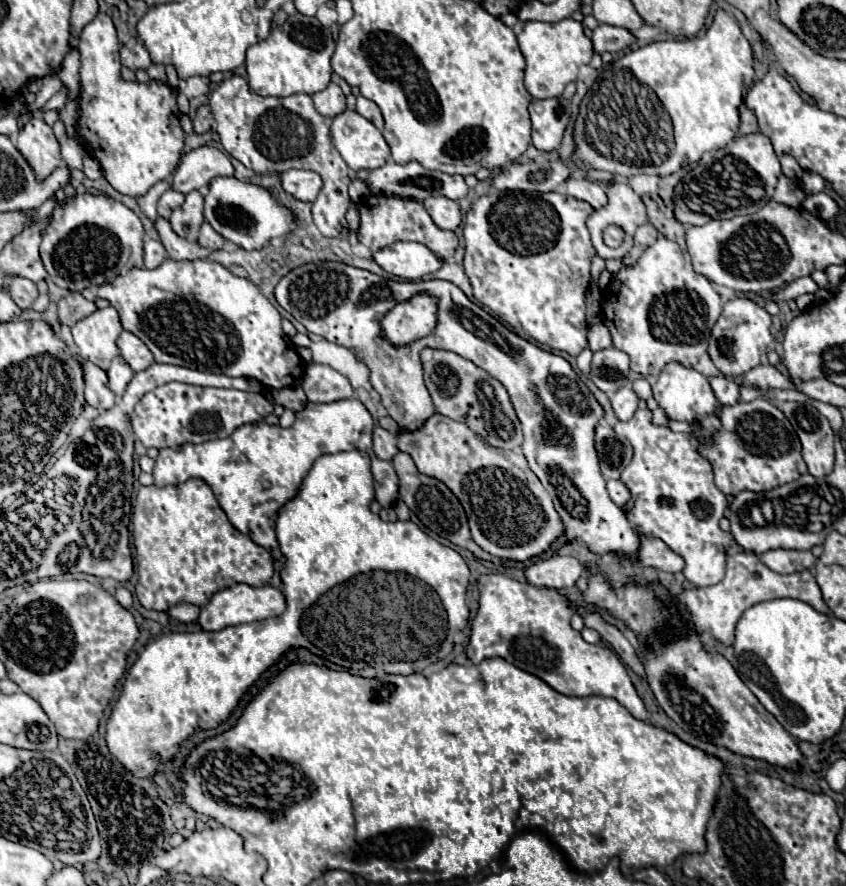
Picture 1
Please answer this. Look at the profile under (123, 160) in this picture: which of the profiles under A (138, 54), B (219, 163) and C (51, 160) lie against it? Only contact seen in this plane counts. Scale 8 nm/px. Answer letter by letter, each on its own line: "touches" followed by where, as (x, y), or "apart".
A: touches (119, 55)
B: touches (175, 167)
C: apart

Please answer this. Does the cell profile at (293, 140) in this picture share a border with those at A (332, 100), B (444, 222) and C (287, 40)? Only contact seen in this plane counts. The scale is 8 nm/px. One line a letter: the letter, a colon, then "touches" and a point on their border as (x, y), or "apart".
A: touches (316, 109)
B: apart
C: touches (273, 96)

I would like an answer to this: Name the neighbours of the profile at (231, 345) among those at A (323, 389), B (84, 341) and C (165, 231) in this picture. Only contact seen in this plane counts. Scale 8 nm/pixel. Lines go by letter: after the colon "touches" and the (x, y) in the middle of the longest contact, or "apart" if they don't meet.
A: touches (303, 373)
B: touches (118, 316)
C: touches (183, 260)

